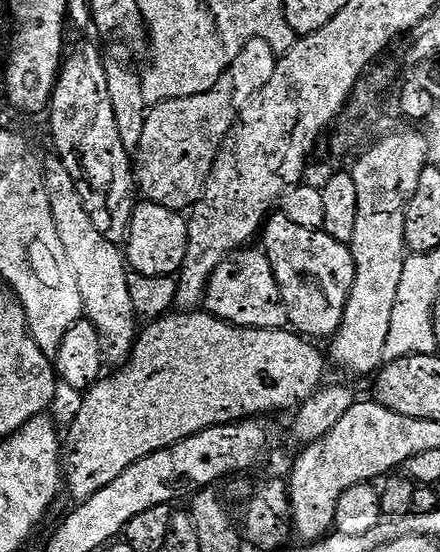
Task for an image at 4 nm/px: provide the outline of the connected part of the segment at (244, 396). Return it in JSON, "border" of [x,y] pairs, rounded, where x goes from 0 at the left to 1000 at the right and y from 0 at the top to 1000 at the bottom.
{"border":[[[402,563],[391,571],[366,572],[352,582],[336,583],[314,601],[291,654],[257,672],[250,683],[248,678],[232,681],[227,690],[218,690],[207,703],[191,707],[186,719],[193,721],[186,723],[184,736],[177,737],[175,750],[166,755],[166,772],[157,777],[157,792],[152,784],[143,799],[143,871],[152,880],[152,893],[168,900],[168,909],[189,909],[207,897],[216,897],[216,889],[234,889],[234,882],[261,875],[261,868],[270,868],[270,861],[280,861],[280,853],[289,853],[289,846],[298,846],[298,839],[316,839],[316,832],[325,832],[352,817],[370,817],[434,788],[452,788],[452,781],[461,781],[470,774],[527,770],[534,763],[575,759],[593,752],[584,748],[611,748],[618,741],[673,743],[691,726],[707,723],[714,712],[732,703],[734,692],[741,688],[741,685],[736,687],[739,654],[743,661],[741,641],[736,647],[711,625],[718,623],[705,621],[695,612],[655,594],[555,596],[541,589],[518,589],[514,582],[484,574],[473,563]]]}

